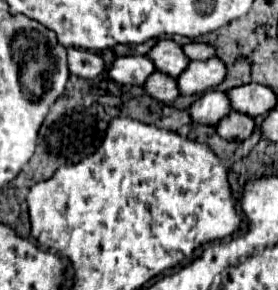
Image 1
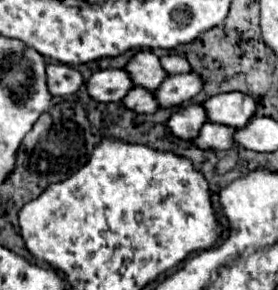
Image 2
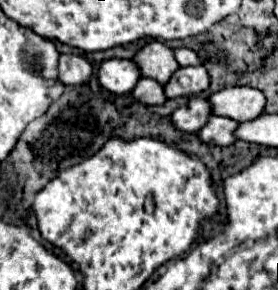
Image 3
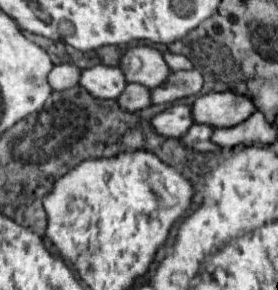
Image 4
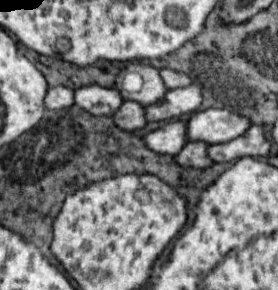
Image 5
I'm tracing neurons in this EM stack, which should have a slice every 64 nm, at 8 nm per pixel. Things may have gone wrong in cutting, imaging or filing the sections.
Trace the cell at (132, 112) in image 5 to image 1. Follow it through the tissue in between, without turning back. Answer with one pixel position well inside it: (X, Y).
(164, 89)

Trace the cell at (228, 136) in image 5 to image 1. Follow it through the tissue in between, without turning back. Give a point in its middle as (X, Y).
(255, 99)

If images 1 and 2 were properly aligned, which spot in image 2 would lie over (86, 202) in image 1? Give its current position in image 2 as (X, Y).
(76, 216)

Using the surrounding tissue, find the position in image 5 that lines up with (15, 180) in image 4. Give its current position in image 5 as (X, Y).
(19, 198)

